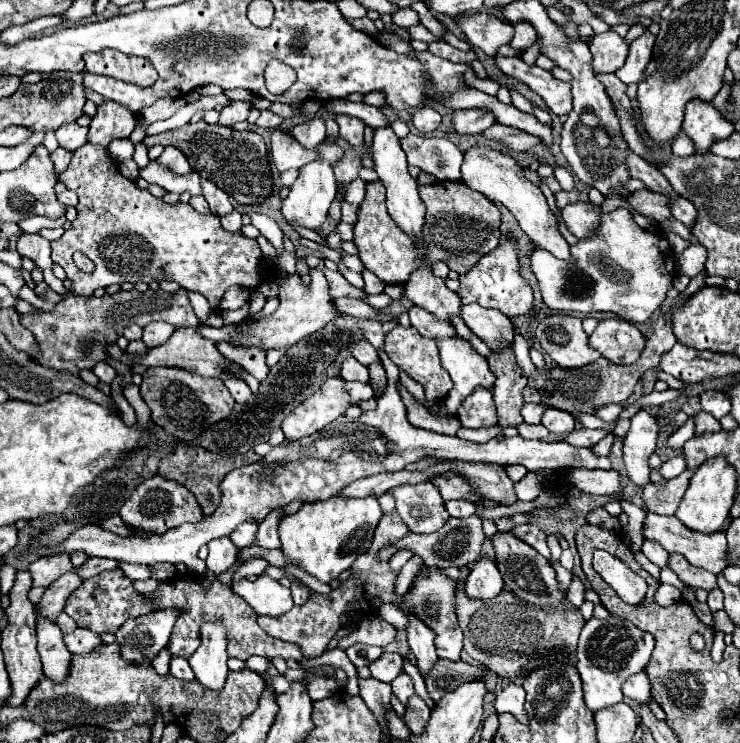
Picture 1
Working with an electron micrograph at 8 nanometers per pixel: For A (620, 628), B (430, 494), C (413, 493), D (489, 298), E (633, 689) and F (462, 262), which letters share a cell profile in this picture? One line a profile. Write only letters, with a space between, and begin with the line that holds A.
A
B C
D
E
F

